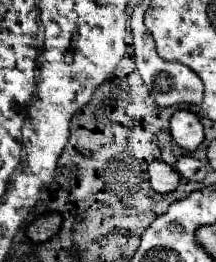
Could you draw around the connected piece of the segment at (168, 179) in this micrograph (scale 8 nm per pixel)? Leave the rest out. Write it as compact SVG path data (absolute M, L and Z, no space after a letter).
M153 160L149 164L149 178L151 178L151 186L155 192L167 194L167 192L173 192L177 188L181 174L177 170L173 170L167 162Z

